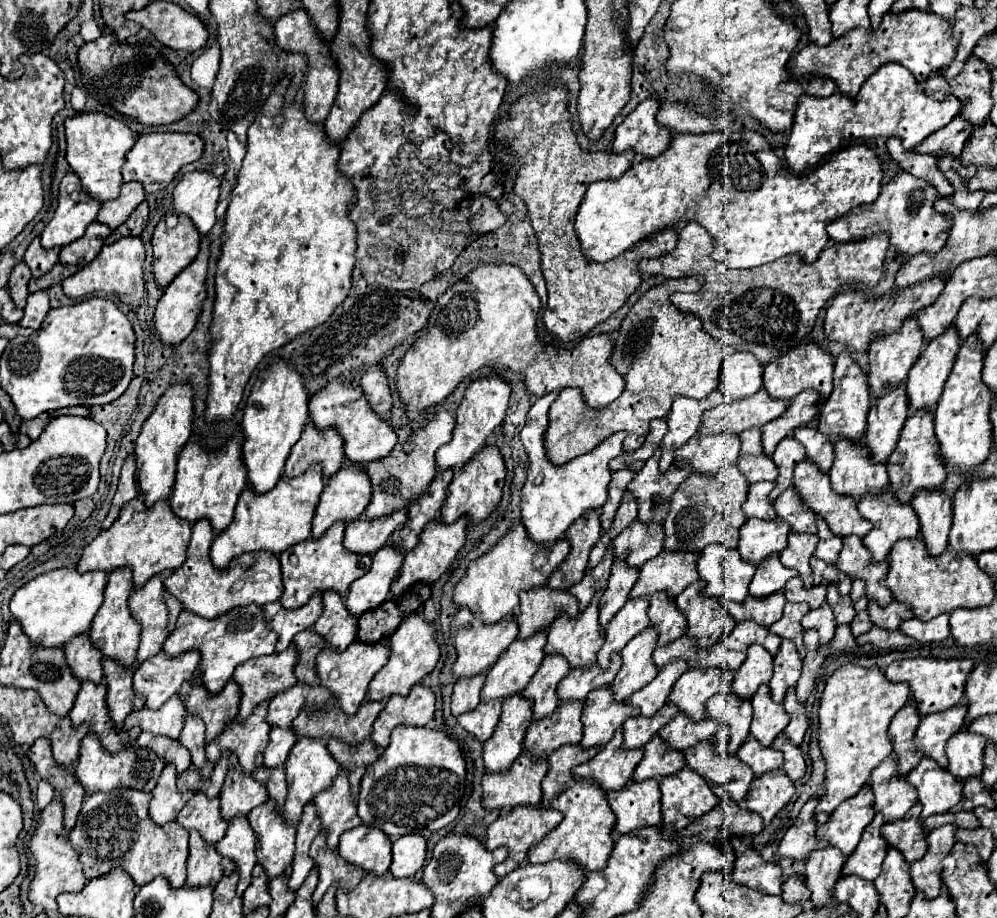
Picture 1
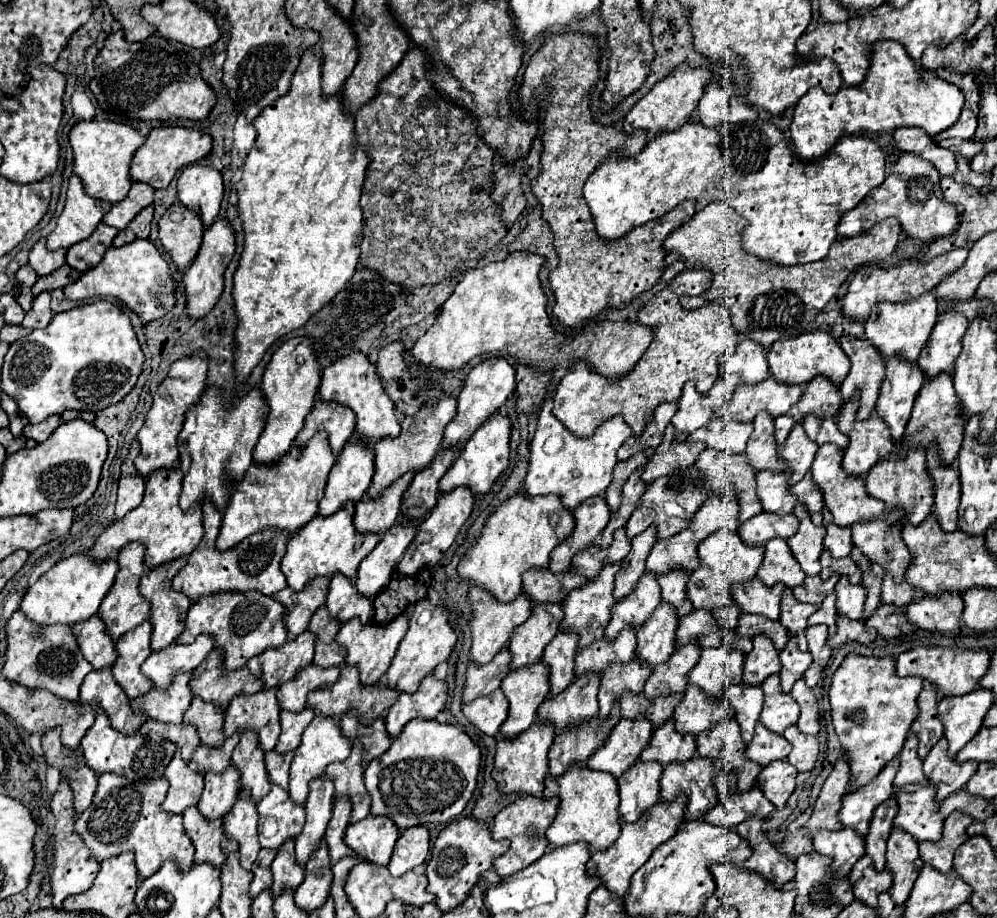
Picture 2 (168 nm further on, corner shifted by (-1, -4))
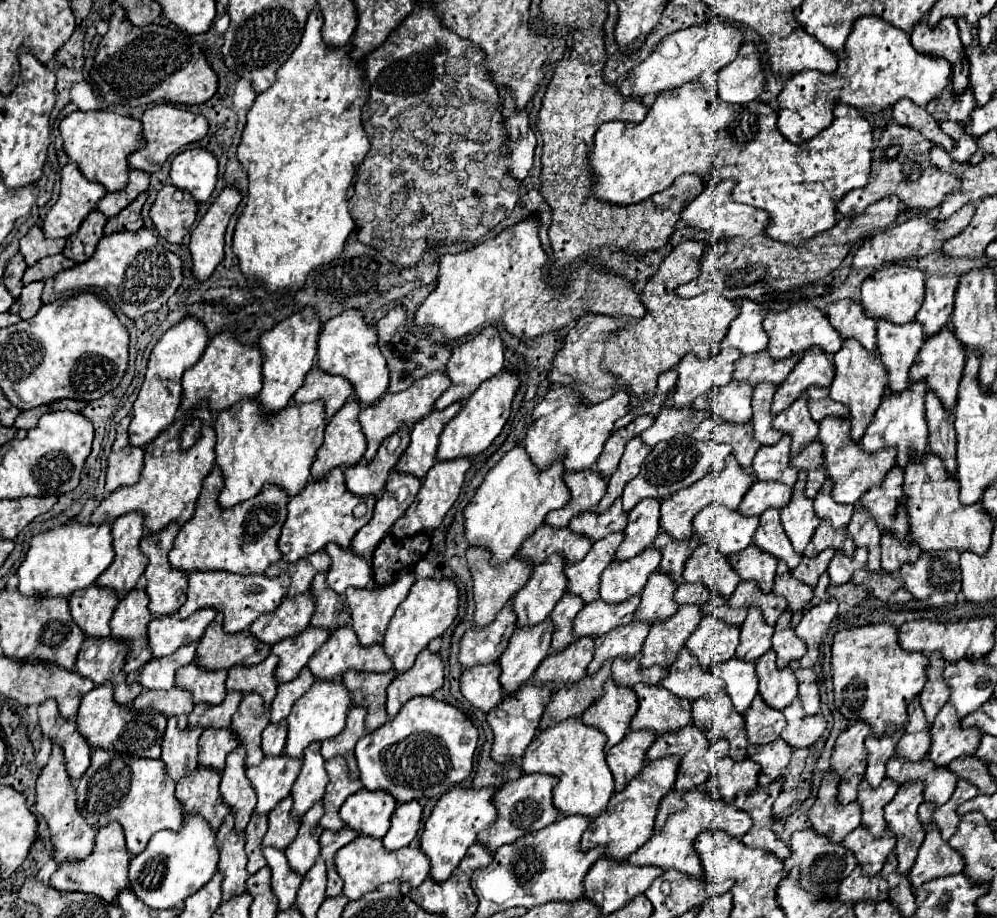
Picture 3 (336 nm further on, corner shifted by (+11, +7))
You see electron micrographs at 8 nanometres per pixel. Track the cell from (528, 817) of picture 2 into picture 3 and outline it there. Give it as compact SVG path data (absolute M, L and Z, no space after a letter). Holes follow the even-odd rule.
M521 775L515 781L507 781L495 795L493 803L497 807L497 819L493 825L483 829L479 833L479 843L489 847L489 851L495 851L497 847L511 843L519 839L523 833L531 833L537 829L543 829L559 819L559 811L555 811L551 789L555 787L553 775Z

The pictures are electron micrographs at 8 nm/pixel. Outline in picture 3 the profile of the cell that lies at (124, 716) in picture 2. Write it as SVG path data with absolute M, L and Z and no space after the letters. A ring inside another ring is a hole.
M85 637L77 655L77 671L97 685L111 681L115 701L127 705L143 691L139 683L127 685L123 663L129 655L129 643L115 637Z

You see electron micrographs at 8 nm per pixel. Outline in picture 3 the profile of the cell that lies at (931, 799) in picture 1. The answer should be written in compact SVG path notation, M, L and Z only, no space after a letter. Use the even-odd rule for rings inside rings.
M945 703L945 707L935 717L931 737L933 745L929 759L935 765L943 767L961 755L973 755L975 749L979 749L981 731L977 727L961 727L961 719L955 707L951 703Z

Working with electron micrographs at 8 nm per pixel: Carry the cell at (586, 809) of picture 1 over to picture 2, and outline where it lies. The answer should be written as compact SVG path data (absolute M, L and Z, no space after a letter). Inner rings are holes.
M571 768L567 776L559 780L545 780L545 798L559 798L559 812L551 828L547 828L547 840L551 848L567 846L573 842L585 842L593 852L607 850L621 832L621 820L617 814L619 794L617 780L607 772L595 772L589 768Z

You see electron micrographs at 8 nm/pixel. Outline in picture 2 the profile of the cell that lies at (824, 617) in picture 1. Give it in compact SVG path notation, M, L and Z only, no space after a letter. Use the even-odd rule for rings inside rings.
M829 594L823 604L819 606L819 610L807 620L809 626L815 624L827 624L829 626L829 638L835 636L835 620L837 620L837 608L835 608L835 594Z

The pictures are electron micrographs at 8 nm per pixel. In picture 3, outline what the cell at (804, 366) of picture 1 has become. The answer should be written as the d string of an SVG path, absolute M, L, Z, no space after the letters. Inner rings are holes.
M799 301L795 305L791 305L789 309L785 311L779 311L779 313L773 313L769 311L765 315L765 321L763 321L763 327L769 335L769 353L771 357L775 359L785 359L785 357L791 357L791 355L797 355L809 347L821 347L827 355L833 355L839 351L843 339L839 337L837 329L829 323L827 315L817 309L815 305L811 305L809 301Z

